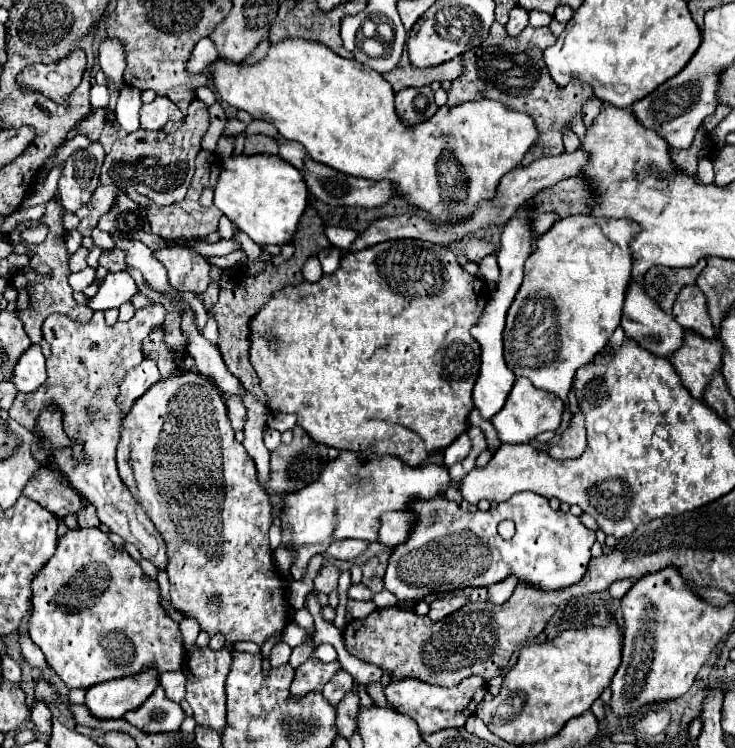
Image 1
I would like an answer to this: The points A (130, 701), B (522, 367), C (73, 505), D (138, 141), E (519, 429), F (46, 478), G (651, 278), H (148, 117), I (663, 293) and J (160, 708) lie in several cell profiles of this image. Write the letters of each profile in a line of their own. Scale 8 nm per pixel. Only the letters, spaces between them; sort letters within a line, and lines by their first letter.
A
B
C F
D
E
G I
H
J

